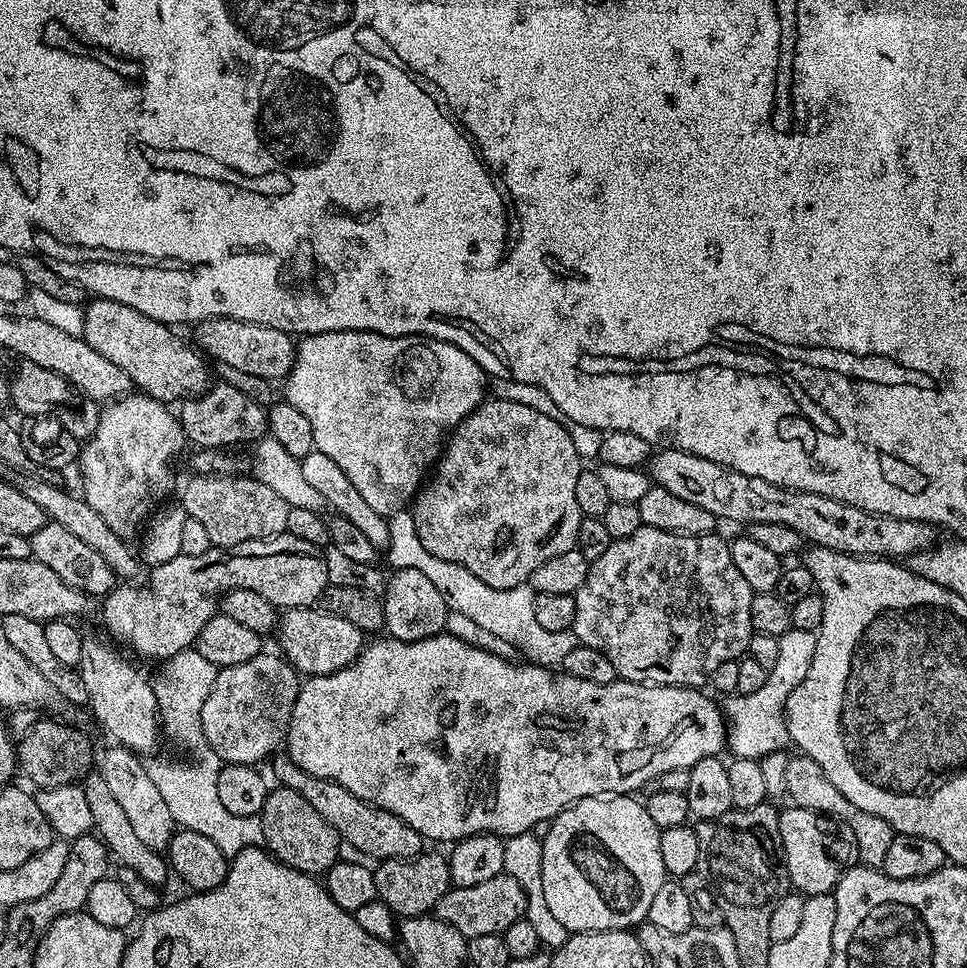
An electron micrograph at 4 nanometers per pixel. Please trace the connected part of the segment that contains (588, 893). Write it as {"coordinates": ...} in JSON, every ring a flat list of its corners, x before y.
{"coordinates":[[632,794,585,796,563,808,542,838,542,891,550,914,554,914,569,934,632,930,645,923,654,894,666,878,662,866,661,829,654,826,643,803]]}

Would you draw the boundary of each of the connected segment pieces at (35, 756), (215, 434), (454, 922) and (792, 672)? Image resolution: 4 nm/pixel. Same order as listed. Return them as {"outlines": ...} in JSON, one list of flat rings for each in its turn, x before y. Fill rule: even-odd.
{"outlines":[[[37,718,34,726,30,726,28,733,19,737,15,745,19,771,24,771,25,778,29,780,27,783,36,784,37,789,75,784,83,781,94,768,91,738,74,725,63,724,60,718,52,719,56,720]],[[213,383,211,385,211,387,209,387,207,392,202,392,202,393,200,393,199,396,193,396,189,399,183,401,183,403,181,403,179,405,178,415,180,417,180,424,182,427,184,427,185,437,187,437,187,439,189,441,191,441,191,443,193,440,193,442,196,443,198,447,200,447,200,450,208,450,208,449,204,449,204,448,228,448,231,446,231,444,246,443,245,445,247,445,249,442,255,442,257,440,261,440,261,438,263,438,263,436,266,435,266,433,268,432,268,413,267,413,267,411,265,411,265,409,263,407,260,409,260,404,258,401,251,400,251,398,248,397,247,394,244,393,242,389,235,388,235,386,232,384]],[[505,874,490,878,490,882,481,882,478,886,451,887,448,893,440,899,434,909,434,914,443,922,460,930,467,938,478,934,503,934,514,922,525,919,527,898,522,886,515,878]],[[792,628,779,636,778,662,768,669,766,683,754,694,732,694,723,701,722,711,726,717,726,744,732,748,732,756,741,760,763,761,764,756,772,756,784,747,789,747,788,727,784,721,784,707,798,682,806,678,806,670,810,670,810,662,816,649,816,633]]]}

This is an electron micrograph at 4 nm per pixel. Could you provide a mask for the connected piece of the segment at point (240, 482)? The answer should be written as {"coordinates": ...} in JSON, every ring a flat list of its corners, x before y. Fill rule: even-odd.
{"coordinates":[[196,474,184,488,182,507,188,511,188,518,202,522,210,534,210,542,218,548,229,548,238,542,269,540,284,532,288,503,270,486,261,480,248,476,212,476]]}

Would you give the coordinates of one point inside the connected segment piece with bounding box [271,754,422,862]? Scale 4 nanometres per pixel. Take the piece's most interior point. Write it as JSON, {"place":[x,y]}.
{"place":[367,827]}

